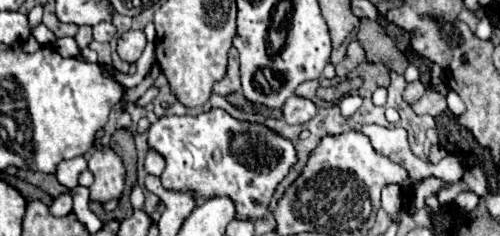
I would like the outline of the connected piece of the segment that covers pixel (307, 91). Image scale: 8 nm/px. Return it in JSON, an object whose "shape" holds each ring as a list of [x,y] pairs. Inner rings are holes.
{"shape":[[[302,82],[302,84],[296,88],[296,94],[298,94],[298,96],[304,96],[304,98],[310,98],[316,106],[326,104],[326,102],[322,102],[322,100],[316,98],[316,94],[314,94],[314,82]]]}

